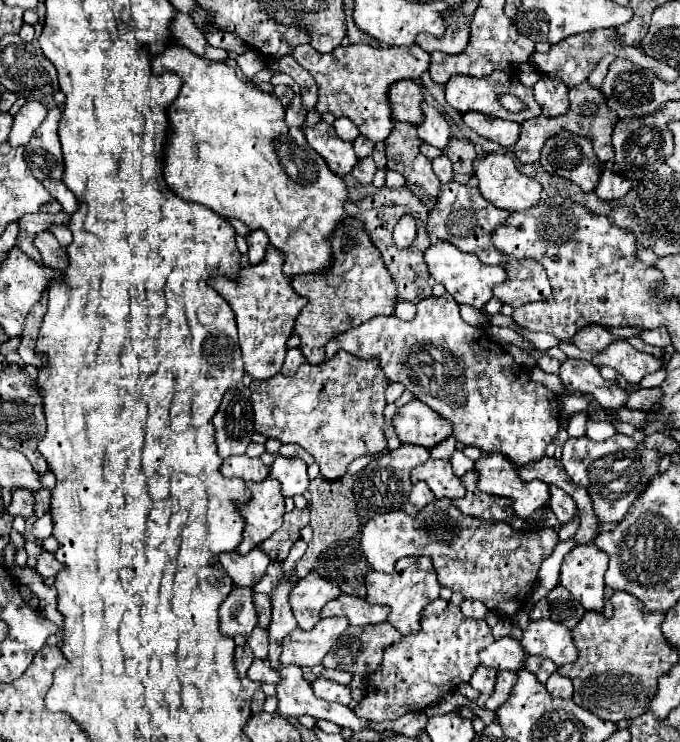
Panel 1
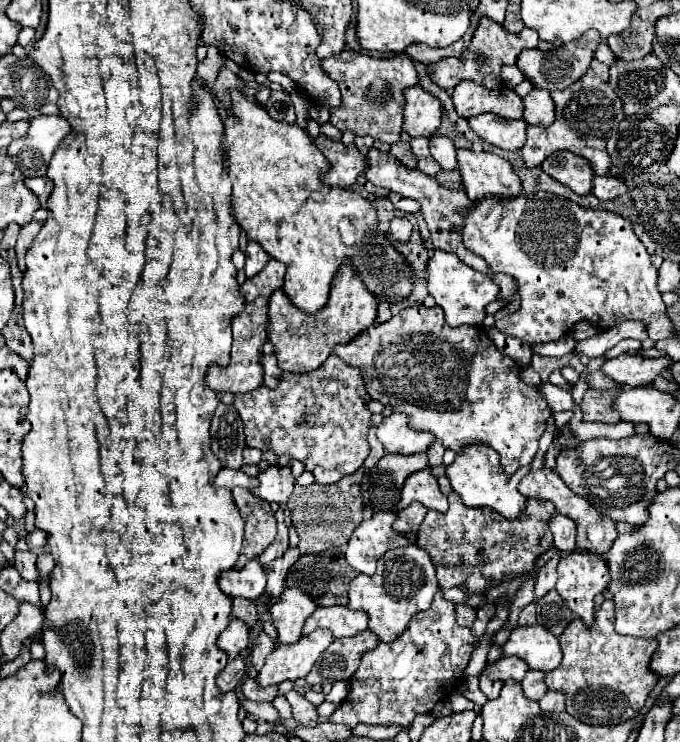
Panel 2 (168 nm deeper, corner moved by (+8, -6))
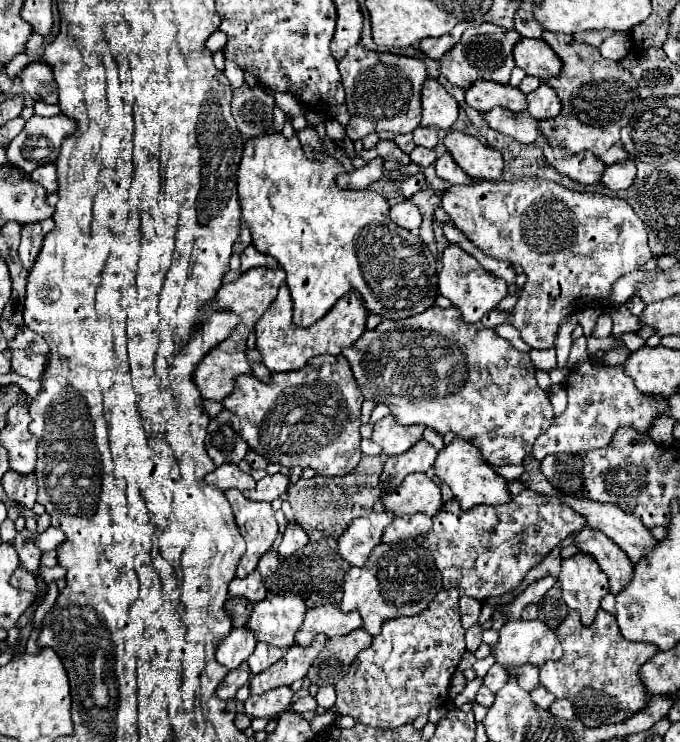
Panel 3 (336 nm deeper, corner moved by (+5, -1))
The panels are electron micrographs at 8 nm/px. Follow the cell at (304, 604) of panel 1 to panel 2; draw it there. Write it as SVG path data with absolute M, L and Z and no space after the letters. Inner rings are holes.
M289 588L283 592L281 600L273 604L271 616L277 624L277 634L281 644L295 644L301 638L301 630L305 620L317 610L317 602L307 596L305 592L299 592L297 588Z

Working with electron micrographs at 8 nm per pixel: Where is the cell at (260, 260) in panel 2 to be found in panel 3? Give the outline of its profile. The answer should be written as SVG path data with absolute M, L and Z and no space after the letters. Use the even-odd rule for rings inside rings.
M248 245L248 247L242 251L240 259L242 259L242 271L248 271L248 269L252 269L252 267L270 267L270 269L276 269L276 267L278 267L276 259L272 259L270 255L264 255L264 253L260 253L260 251L256 251L252 245Z

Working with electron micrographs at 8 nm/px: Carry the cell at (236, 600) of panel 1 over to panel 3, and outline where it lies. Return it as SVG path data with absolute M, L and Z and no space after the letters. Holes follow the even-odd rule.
M240 627L240 629L232 629L232 633L218 645L216 649L216 661L220 665L224 665L228 671L236 669L242 661L246 661L254 647L256 647L256 637L252 635L252 631Z

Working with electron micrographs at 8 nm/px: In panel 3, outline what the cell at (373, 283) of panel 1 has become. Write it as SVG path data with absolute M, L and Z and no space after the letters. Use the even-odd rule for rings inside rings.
M282 283L278 289L278 297L254 327L256 349L262 355L262 363L272 373L296 371L316 355L340 355L342 349L350 347L364 333L366 317L368 313L364 311L364 303L360 303L360 295L344 295L344 299L340 299L336 307L332 307L332 311L328 311L328 315L320 319L320 323L314 323L312 327L296 327L292 323L292 301L288 295L288 285Z

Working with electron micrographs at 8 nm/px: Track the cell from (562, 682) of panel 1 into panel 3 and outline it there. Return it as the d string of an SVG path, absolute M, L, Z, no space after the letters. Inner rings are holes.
M558 699L554 701L554 705L550 707L550 713L554 717L560 717L560 719L574 719L574 707L568 699Z

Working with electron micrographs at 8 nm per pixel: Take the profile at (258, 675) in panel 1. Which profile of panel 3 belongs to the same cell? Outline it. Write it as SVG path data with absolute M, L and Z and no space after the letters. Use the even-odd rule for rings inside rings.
M278 687L276 691L268 691L268 695L250 695L244 709L250 717L278 719L278 715L290 707L292 697L294 693L290 687Z

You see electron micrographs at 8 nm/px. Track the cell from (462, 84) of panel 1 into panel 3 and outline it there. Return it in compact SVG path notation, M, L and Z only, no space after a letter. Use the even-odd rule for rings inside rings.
M476 81L466 91L466 103L472 109L478 109L482 113L494 109L494 107L506 107L510 111L524 111L526 109L526 95L512 85L502 85L494 81Z

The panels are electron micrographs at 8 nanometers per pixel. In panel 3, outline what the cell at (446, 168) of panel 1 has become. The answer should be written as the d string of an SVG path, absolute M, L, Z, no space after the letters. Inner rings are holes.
M416 147L412 153L410 153L410 159L422 167L428 167L436 161L436 151L434 149L426 149L426 147Z

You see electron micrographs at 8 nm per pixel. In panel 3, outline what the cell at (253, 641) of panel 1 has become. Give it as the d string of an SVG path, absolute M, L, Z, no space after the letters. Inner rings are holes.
M258 643L256 649L254 649L254 653L248 657L250 671L256 675L256 673L268 669L268 667L274 665L274 663L280 659L280 655L284 655L286 651L288 651L288 649L282 649L282 647L278 649L278 647L268 647L266 643Z

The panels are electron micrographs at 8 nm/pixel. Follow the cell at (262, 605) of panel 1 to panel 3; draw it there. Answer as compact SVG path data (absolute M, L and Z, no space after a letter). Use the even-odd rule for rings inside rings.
M228 599L226 601L226 607L224 607L228 613L230 613L230 619L232 619L232 627L244 627L244 623L248 621L248 611L252 611L252 603L246 601L246 599Z

